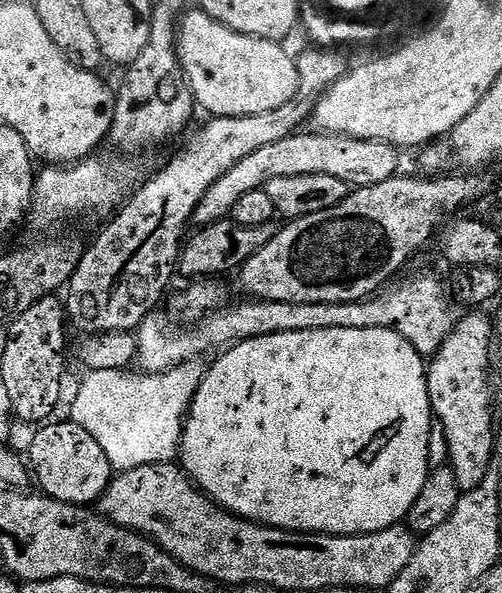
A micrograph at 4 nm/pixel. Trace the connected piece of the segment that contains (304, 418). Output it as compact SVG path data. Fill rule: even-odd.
M326 328L318 332L288 332L275 334L274 336L262 336L251 338L245 342L237 342L231 348L225 349L224 354L213 366L207 367L202 384L192 401L192 407L188 409L188 416L184 424L184 437L180 440L178 451L182 469L199 489L203 490L217 506L224 507L230 514L238 518L246 518L250 522L261 526L267 526L273 530L290 530L302 534L331 534L333 536L347 536L350 534L377 534L383 530L390 530L393 526L401 525L412 511L412 506L421 500L421 494L427 486L430 477L428 464L428 437L431 434L431 426L434 421L432 405L428 399L428 375L426 362L420 353L407 342L402 335L386 328Z

